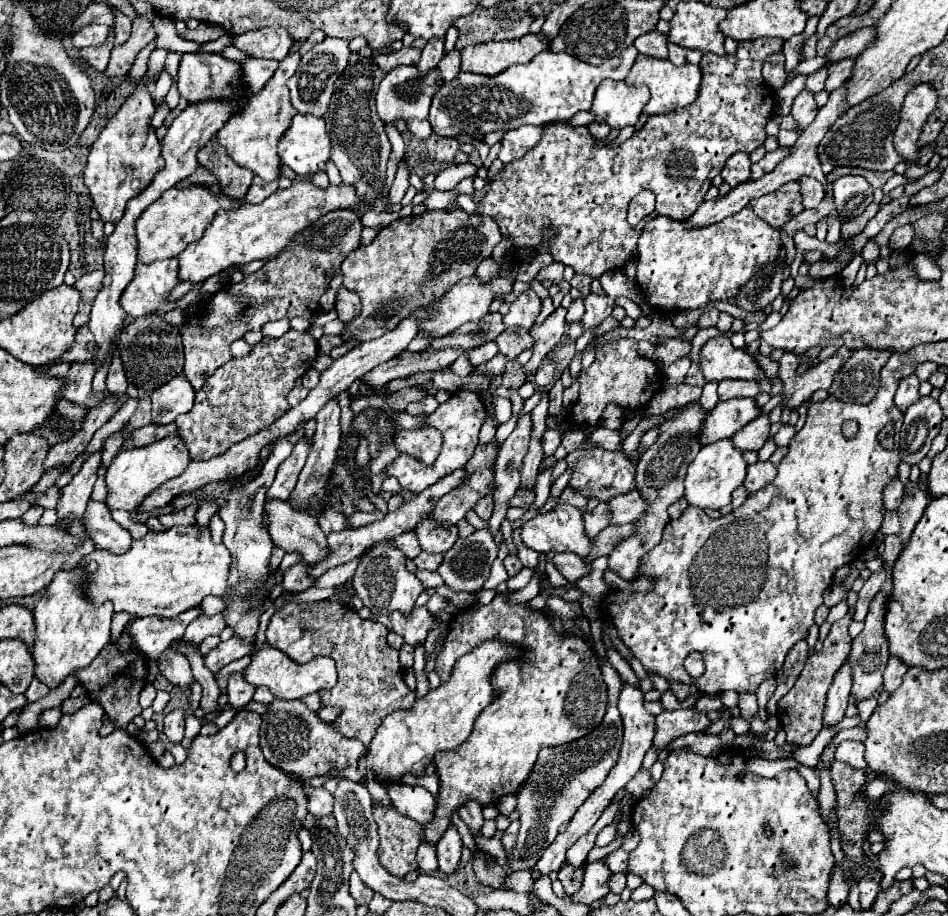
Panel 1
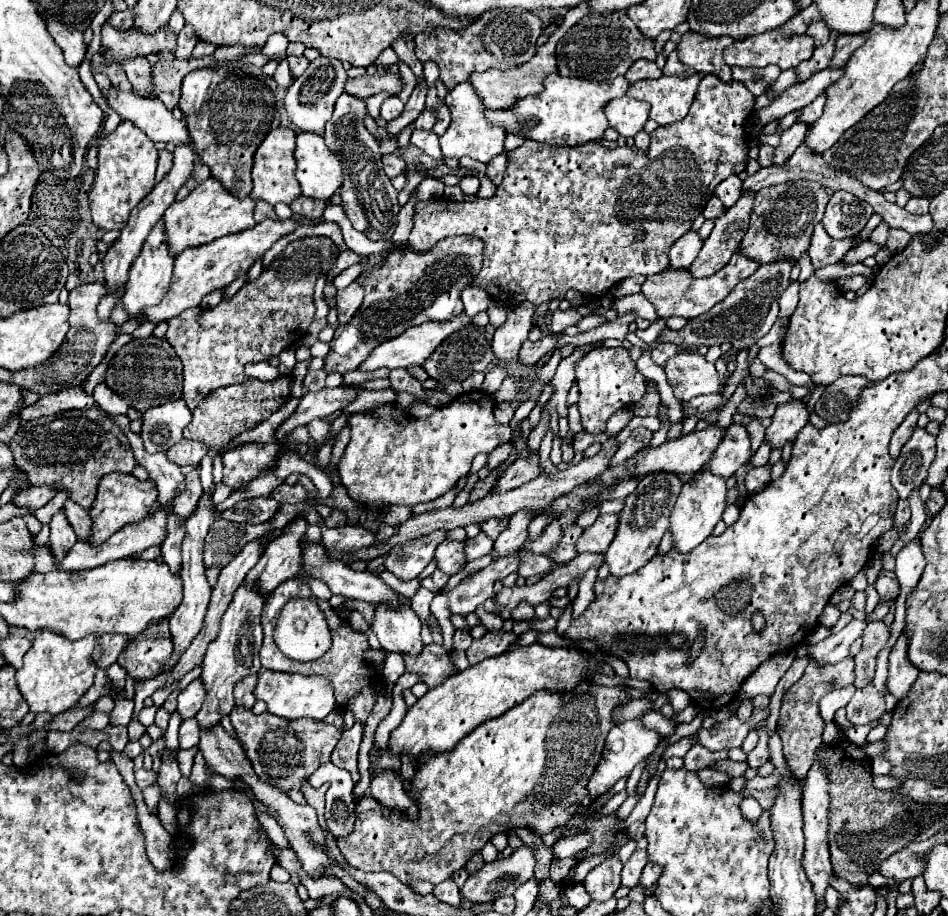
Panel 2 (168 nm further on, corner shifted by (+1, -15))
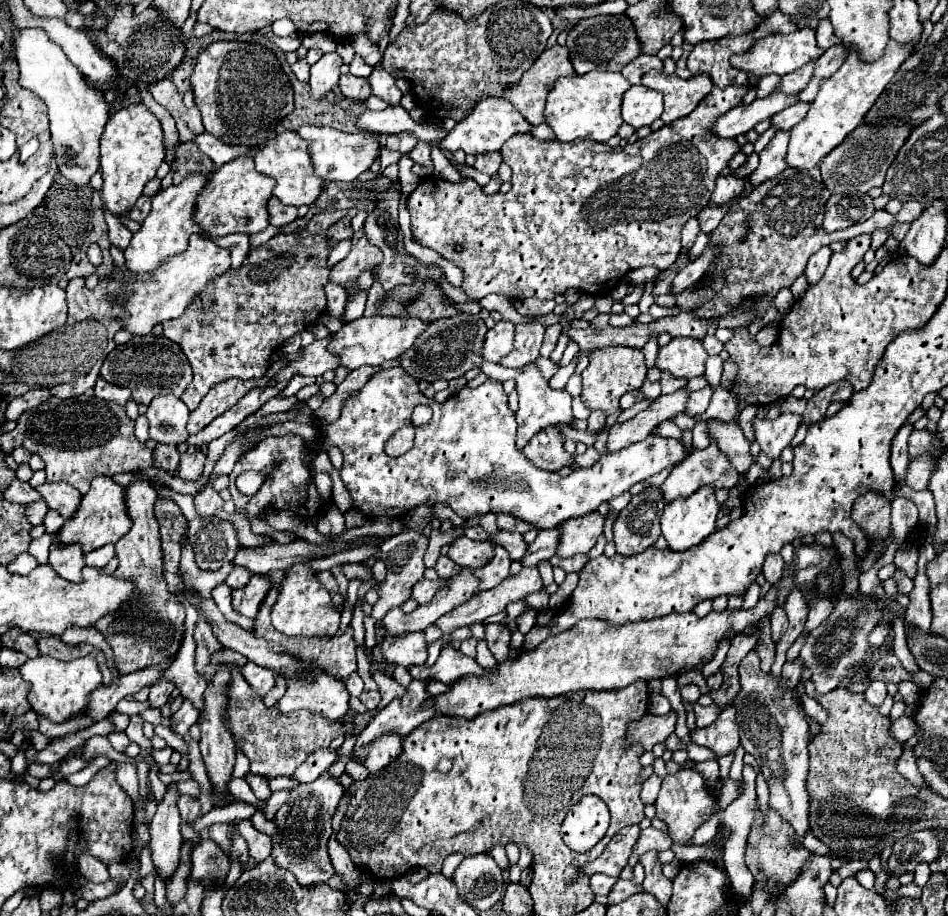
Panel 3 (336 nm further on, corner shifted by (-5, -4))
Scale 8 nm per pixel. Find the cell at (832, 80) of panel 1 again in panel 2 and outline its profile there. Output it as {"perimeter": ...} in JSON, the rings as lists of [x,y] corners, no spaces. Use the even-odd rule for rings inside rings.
{"perimeter":[[[820,94],[812,104],[808,104],[806,108],[800,110],[800,118],[798,118],[798,120],[800,120],[800,122],[806,122],[806,124],[812,124],[814,120],[820,118],[820,112],[822,112],[824,104],[826,104],[826,96]]]}

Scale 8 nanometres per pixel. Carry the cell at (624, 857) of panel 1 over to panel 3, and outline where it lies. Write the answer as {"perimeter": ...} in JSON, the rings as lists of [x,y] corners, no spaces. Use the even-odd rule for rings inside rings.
{"perimeter":[[[648,827],[648,829],[644,829],[642,833],[640,833],[640,839],[638,839],[638,845],[636,845],[636,849],[634,849],[634,855],[630,857],[630,865],[634,867],[636,863],[638,863],[638,857],[642,855],[642,853],[646,853],[646,851],[650,851],[650,849],[656,849],[656,851],[664,851],[664,849],[670,849],[672,847],[672,837],[670,835],[664,835],[664,833],[660,833],[658,829],[654,829],[654,827]]]}

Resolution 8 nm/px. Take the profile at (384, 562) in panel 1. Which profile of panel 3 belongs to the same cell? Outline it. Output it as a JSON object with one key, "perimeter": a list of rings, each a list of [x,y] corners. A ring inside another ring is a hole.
{"perimeter":[[[410,633],[400,637],[386,637],[382,641],[382,655],[388,663],[412,667],[426,663],[426,641],[424,633]]]}

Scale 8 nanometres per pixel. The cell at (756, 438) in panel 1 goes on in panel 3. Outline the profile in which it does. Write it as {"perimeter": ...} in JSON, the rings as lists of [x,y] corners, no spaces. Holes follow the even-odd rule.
{"perimeter":[[[708,445],[702,451],[692,451],[680,465],[674,467],[670,477],[660,485],[662,499],[674,501],[696,493],[702,485],[714,485],[714,489],[732,489],[738,481],[738,471],[730,465],[726,455],[716,445]]]}

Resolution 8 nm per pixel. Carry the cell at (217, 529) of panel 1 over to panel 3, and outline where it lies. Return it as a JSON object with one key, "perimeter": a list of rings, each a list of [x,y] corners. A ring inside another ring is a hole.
{"perimeter":[[[220,583],[220,585],[212,591],[212,599],[214,599],[214,603],[218,605],[218,609],[224,613],[226,619],[230,619],[232,623],[236,623],[236,625],[240,625],[240,627],[244,627],[244,629],[248,629],[248,632],[251,632],[252,619],[246,619],[246,617],[242,617],[240,613],[236,613],[236,611],[232,609],[230,593],[232,593],[232,589],[230,589],[226,583]]]}

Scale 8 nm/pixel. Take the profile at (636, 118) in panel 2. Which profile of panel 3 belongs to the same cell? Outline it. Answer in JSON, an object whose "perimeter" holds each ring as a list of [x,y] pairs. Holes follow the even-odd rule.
{"perimeter":[[[632,85],[624,93],[622,101],[622,119],[634,129],[648,127],[662,113],[662,93],[648,89],[644,85]]]}

